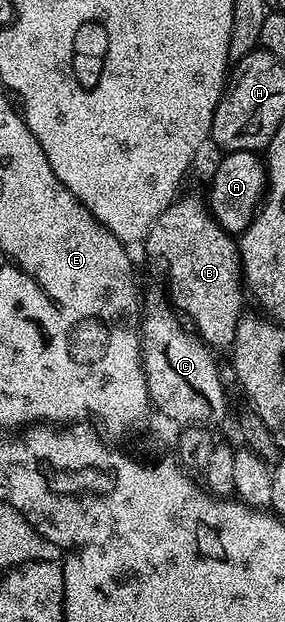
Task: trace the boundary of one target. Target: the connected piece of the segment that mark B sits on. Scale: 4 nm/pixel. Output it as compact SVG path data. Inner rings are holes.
M177 197L162 212L162 216L154 220L148 235L142 239L143 246L168 277L167 297L171 305L191 323L205 346L227 351L245 313L246 287L239 245L233 235L227 234L218 225L212 211L208 209L207 201L203 197Z

